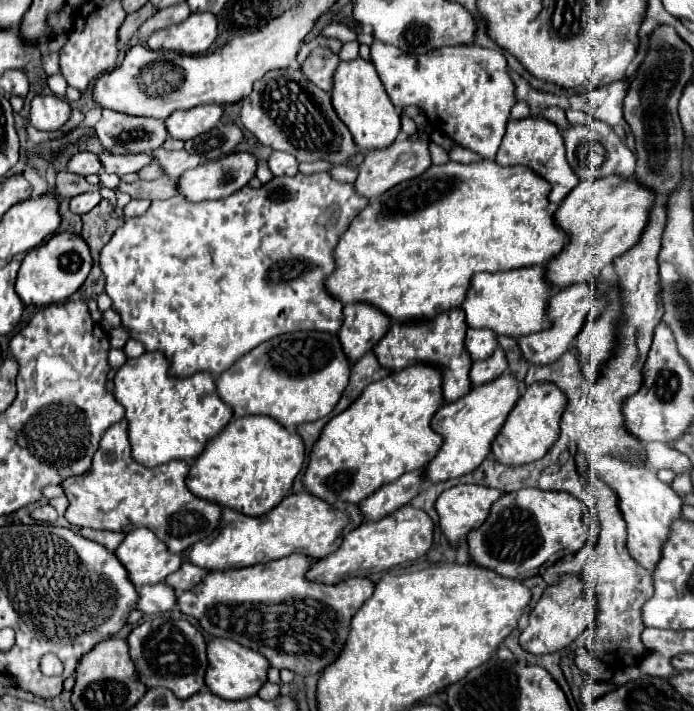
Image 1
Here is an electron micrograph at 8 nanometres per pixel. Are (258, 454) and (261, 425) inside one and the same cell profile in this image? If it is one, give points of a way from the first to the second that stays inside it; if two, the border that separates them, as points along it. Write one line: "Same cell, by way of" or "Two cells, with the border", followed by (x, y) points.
Same cell, by way of (250, 433)

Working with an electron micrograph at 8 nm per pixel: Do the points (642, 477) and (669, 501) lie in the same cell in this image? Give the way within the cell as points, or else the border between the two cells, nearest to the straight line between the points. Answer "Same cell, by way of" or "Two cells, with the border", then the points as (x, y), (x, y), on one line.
Same cell, by way of (656, 488)

